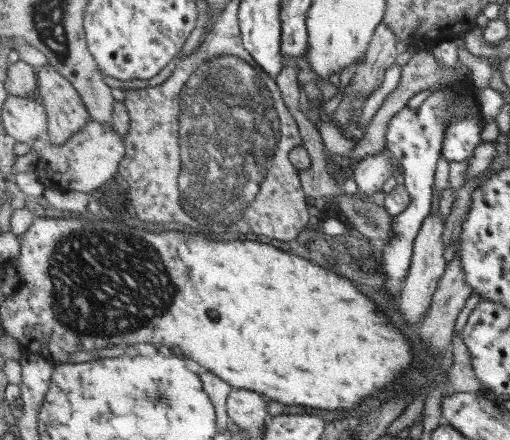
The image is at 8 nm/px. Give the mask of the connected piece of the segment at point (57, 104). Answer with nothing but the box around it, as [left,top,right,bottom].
[36,65,92,145]

